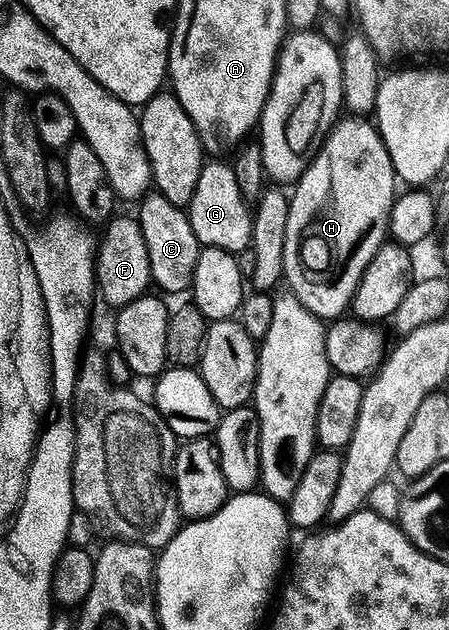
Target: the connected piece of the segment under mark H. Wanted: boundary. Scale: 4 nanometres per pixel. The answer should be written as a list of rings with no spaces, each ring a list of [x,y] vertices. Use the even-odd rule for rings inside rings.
[[[345,118],[339,119],[334,127],[326,134],[320,150],[314,155],[309,166],[304,170],[304,174],[293,185],[292,195],[290,196],[290,209],[288,210],[288,230],[284,234],[284,270],[282,271],[285,283],[290,283],[289,291],[309,310],[313,316],[318,317],[323,322],[337,320],[351,307],[354,299],[354,291],[372,258],[380,251],[384,241],[388,236],[390,226],[390,211],[394,205],[396,195],[396,177],[392,158],[388,158],[388,150],[380,138],[377,127],[366,118]]]

